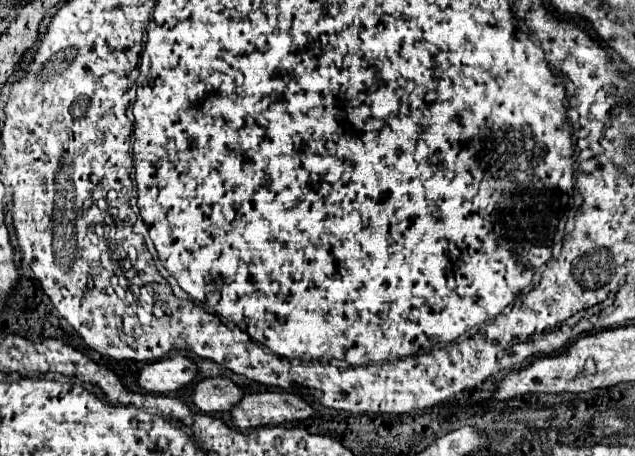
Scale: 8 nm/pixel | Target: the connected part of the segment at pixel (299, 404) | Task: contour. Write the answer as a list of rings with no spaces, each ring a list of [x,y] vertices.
[[[256,392],[256,394],[246,394],[240,400],[240,404],[232,410],[232,424],[238,430],[250,430],[258,426],[306,420],[312,414],[314,408],[298,394]]]

